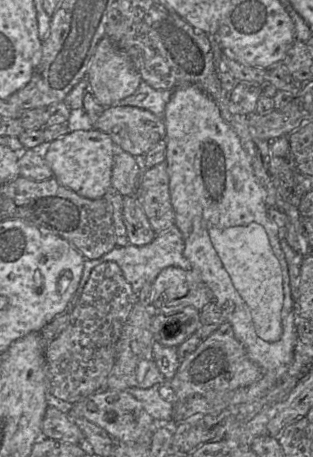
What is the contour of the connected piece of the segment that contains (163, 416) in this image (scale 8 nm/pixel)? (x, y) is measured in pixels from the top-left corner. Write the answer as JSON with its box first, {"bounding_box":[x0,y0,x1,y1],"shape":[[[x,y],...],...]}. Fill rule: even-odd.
{"bounding_box":[126,384,177,429],"shape":[[[158,384],[146,389],[130,387],[126,391],[142,404],[145,411],[155,421],[172,429],[176,427],[177,423],[173,420],[174,402],[172,399],[164,399],[160,396]]]}

